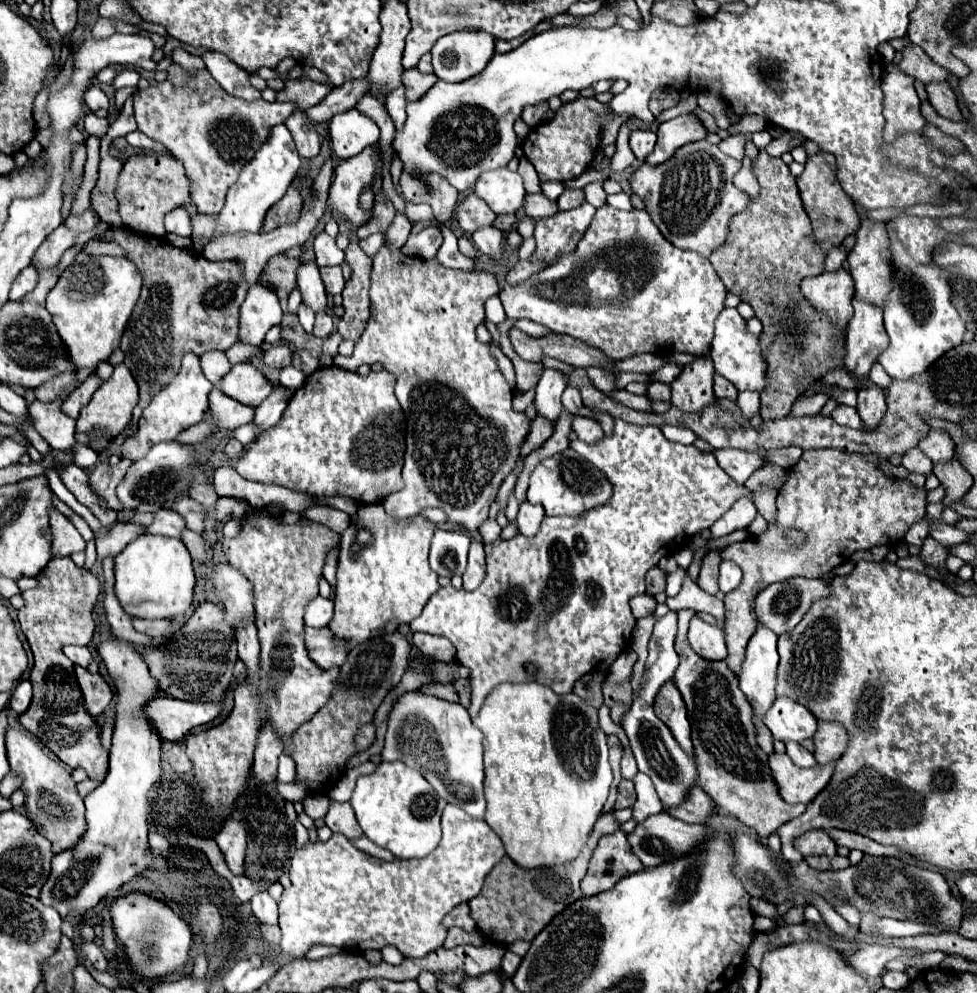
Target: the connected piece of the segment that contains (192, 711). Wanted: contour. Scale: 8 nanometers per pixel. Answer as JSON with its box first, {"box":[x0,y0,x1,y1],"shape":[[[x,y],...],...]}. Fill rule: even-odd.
{"box":[145,695,221,741],"shape":[[[159,695],[145,705],[145,719],[153,723],[163,741],[179,741],[193,727],[213,721],[221,707],[221,703],[187,703]]]}

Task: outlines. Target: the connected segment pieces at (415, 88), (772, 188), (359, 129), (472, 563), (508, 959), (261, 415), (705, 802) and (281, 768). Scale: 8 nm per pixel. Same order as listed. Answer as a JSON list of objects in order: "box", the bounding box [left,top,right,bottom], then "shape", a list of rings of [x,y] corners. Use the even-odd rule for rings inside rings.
[{"box":[403,69,437,101],"shape":[[[417,69],[403,71],[403,85],[405,85],[407,101],[421,99],[433,87],[435,81],[437,81],[435,75],[425,75],[425,73],[419,73]]]},{"box":[709,151,845,415],"shape":[[[759,151],[757,161],[753,163],[753,171],[759,179],[761,193],[757,199],[749,201],[749,207],[745,211],[733,217],[727,245],[719,247],[715,255],[709,257],[709,261],[715,267],[717,275],[723,279],[727,291],[737,295],[741,301],[749,303],[755,309],[755,317],[763,323],[761,343],[763,343],[763,355],[769,367],[769,385],[767,389],[761,391],[761,415],[763,413],[789,413],[793,401],[799,397],[795,383],[799,381],[807,385],[811,383],[809,375],[825,375],[835,365],[843,365],[845,341],[835,339],[835,327],[831,325],[831,321],[825,315],[817,313],[803,299],[799,291],[799,283],[805,277],[823,273],[825,255],[819,249],[819,245],[815,245],[811,223],[803,209],[803,203],[801,203],[801,197],[795,185],[795,177],[791,175],[789,167],[779,157],[771,157],[765,151]]]},{"box":[329,109,379,159],"shape":[[[357,109],[335,115],[329,121],[329,133],[333,151],[341,159],[355,157],[367,145],[379,141],[379,127],[369,117],[361,115]]]},{"box":[463,541,485,591],"shape":[[[473,541],[471,549],[469,549],[469,563],[467,563],[467,569],[463,573],[463,589],[473,591],[475,587],[479,587],[479,583],[483,581],[483,575],[485,575],[483,543]]]},{"box":[501,951,521,977],"shape":[[[507,951],[505,957],[503,957],[503,963],[501,963],[501,969],[505,971],[507,977],[513,977],[515,971],[517,971],[517,967],[519,967],[519,963],[521,963],[521,957],[515,955],[515,953],[511,953],[511,951]]]},{"box":[253,387,287,439],"shape":[[[277,387],[257,409],[255,409],[255,419],[253,419],[253,425],[255,425],[255,439],[263,433],[263,431],[267,431],[269,427],[273,427],[279,419],[281,419],[281,415],[283,415],[283,411],[285,411],[285,407],[287,407],[287,401],[283,401],[283,393],[285,393],[287,389],[285,387]]]},{"box":[669,785,717,823],"shape":[[[695,785],[683,805],[671,809],[669,815],[675,815],[677,819],[683,819],[687,823],[707,823],[707,819],[711,819],[715,811],[717,809],[711,797],[699,785]]]},{"box":[276,753,295,783],"shape":[[[282,753],[278,760],[278,773],[276,780],[282,783],[293,783],[295,775],[295,762],[290,756]]]}]

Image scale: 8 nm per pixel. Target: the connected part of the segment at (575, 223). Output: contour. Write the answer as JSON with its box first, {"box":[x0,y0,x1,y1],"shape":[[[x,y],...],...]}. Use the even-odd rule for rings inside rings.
{"box":[533,203,595,265],"shape":[[[583,203],[569,211],[559,211],[553,217],[537,219],[535,223],[535,253],[533,259],[545,265],[557,263],[563,255],[571,253],[579,239],[585,235],[591,219],[595,215],[595,207]]]}

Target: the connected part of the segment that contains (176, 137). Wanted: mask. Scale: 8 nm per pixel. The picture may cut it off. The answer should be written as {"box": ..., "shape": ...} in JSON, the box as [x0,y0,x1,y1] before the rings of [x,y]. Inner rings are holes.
{"box":[133,63,297,213],"shape":[[[171,63],[163,83],[135,91],[133,107],[139,131],[165,145],[171,155],[183,161],[193,187],[191,197],[201,213],[219,213],[223,209],[227,189],[267,141],[271,127],[285,123],[297,109],[293,103],[267,103],[265,99],[243,103],[243,99],[235,99],[219,89],[219,83],[211,79],[207,69],[191,75],[177,63]]]}

